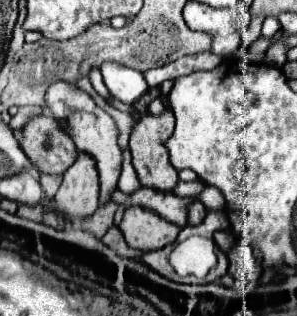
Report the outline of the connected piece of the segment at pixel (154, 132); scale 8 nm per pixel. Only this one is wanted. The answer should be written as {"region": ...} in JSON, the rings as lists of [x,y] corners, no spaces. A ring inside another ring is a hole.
{"region":[[[165,110],[161,116],[145,114],[133,126],[129,148],[131,148],[131,156],[133,156],[133,168],[139,176],[141,186],[153,188],[153,190],[163,190],[163,192],[173,192],[173,188],[177,186],[177,182],[179,182],[177,170],[169,164],[169,154],[167,154],[167,148],[163,146],[163,142],[173,134],[173,128],[175,128],[175,118],[173,118],[171,110]]]}

